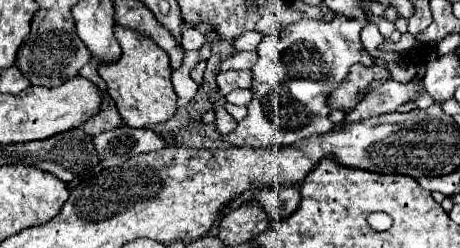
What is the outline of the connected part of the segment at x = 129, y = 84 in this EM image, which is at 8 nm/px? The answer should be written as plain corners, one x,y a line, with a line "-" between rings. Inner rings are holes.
117,28
117,40
123,56
115,62
115,66
99,66
99,76
105,80
109,96
113,98
123,122
133,128
167,122
177,112
177,94
171,84
169,54
139,32

